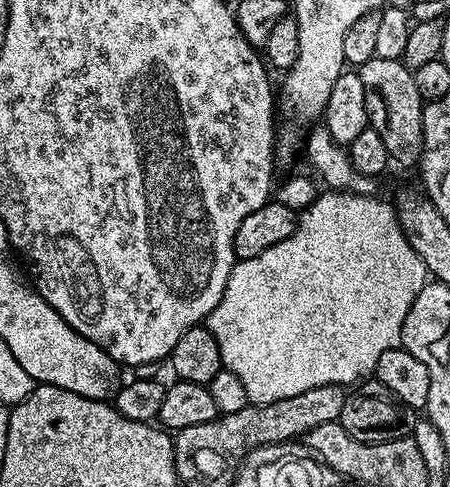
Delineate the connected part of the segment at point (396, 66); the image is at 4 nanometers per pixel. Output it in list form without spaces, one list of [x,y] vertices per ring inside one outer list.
[[[378,59],[366,61],[359,67],[362,85],[366,89],[368,121],[382,137],[386,153],[393,164],[415,168],[424,152],[422,117],[426,100],[418,93],[416,77],[410,68],[399,59]]]

